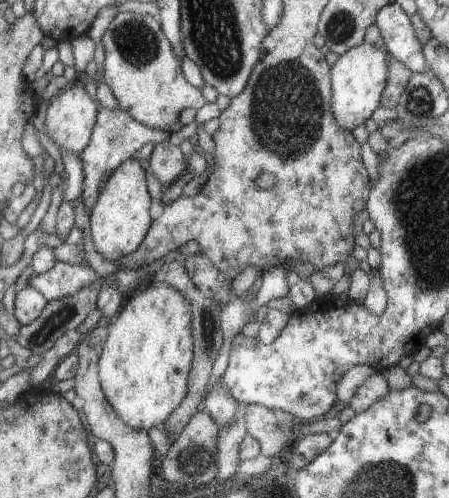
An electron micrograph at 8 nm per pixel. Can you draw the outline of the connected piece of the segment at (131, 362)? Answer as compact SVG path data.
M152 283L147 284L145 287L140 288L126 297L126 302L124 302L121 307L121 312L113 318L112 323L109 325L110 335L108 336L108 340L106 340L106 344L104 344L104 350L102 350L98 362L102 392L104 392L104 396L106 400L108 400L108 404L112 410L120 416L121 421L123 421L126 426L132 426L134 430L146 431L157 428L162 422L168 420L168 416L170 416L170 414L180 406L180 402L184 400L188 388L188 374L190 374L193 360L193 329L191 323L192 314L188 300L182 298L182 294L178 294L178 290L174 290L174 288L168 286L168 284L158 284L158 286L154 286Z

